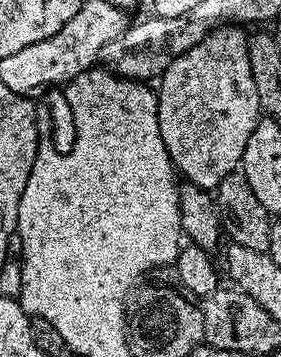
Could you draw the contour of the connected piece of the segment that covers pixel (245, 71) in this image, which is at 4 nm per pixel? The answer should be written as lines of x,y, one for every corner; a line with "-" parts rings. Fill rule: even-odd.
229,24
219,29
211,31
206,38
200,40
198,44
191,48
190,51
184,52
179,58
172,60
163,71
160,81
156,86
158,96
158,123
160,124
160,136
164,140
164,148
170,153
170,160
174,163
174,169
179,175
186,177
185,181
192,186
198,186
201,190
207,192
217,191
218,186
224,180
224,176
235,173
242,165
244,148
248,144
248,136
258,127
260,121
260,107
258,97
256,96
256,80
252,80
252,68
248,64
248,34
245,29
237,25

